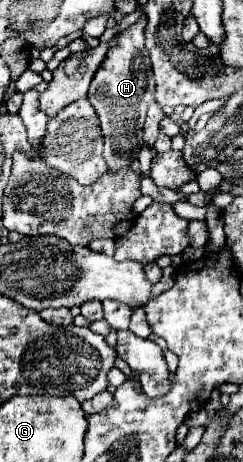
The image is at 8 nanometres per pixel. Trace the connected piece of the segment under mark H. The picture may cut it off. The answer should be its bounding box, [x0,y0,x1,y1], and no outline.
[88,16,154,172]

